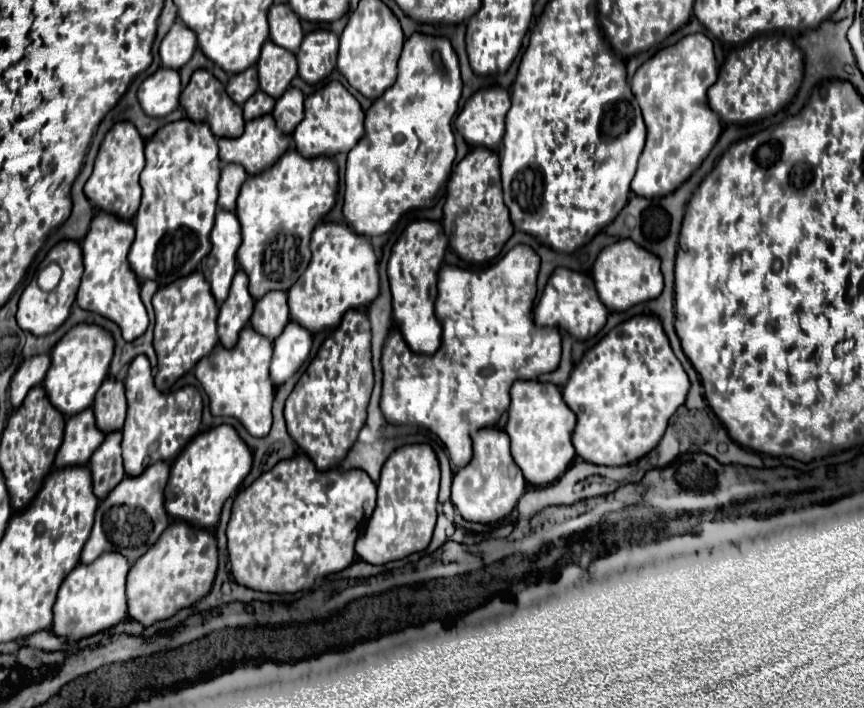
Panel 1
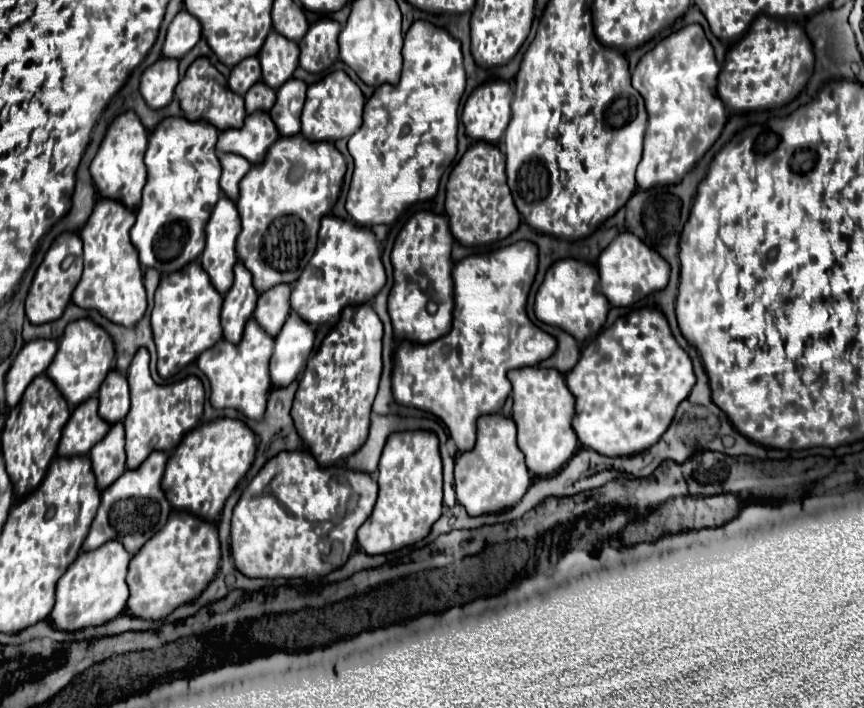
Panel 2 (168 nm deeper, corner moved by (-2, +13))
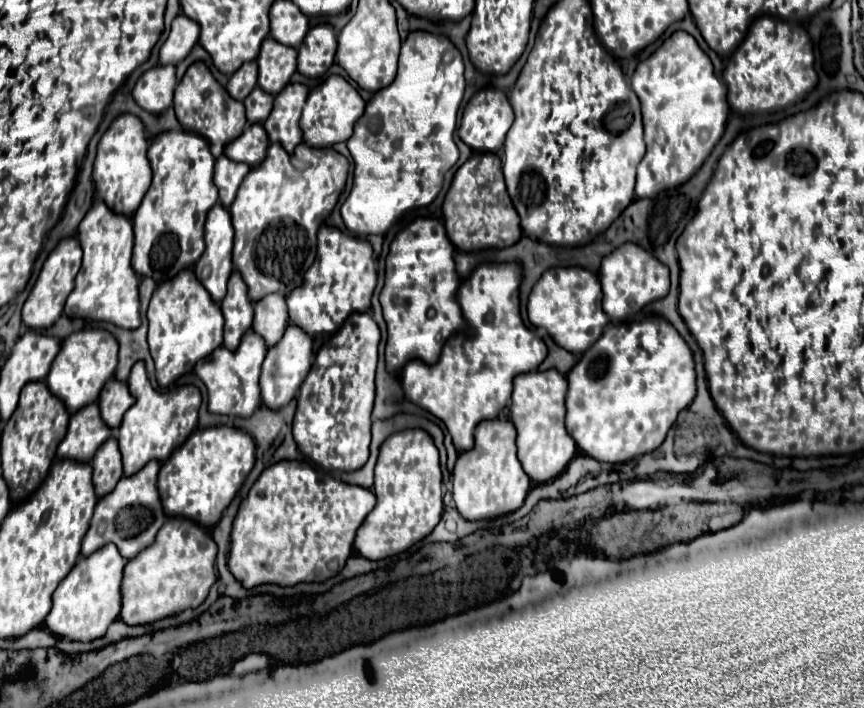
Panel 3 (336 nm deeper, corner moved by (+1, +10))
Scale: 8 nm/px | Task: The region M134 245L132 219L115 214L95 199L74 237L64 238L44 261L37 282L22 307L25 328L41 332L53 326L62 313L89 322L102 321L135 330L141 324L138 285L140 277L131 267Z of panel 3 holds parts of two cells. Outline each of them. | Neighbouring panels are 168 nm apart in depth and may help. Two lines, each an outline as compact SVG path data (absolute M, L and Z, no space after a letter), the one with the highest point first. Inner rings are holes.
M95 199L78 226L75 235L82 248L82 265L75 277L75 286L69 294L64 314L89 322L102 321L119 328L135 330L141 324L138 285L140 277L131 267L134 245L132 219L115 214L100 199Z
M76 236L66 237L48 256L44 261L45 264L43 264L37 282L28 296L29 298L25 300L22 307L22 322L25 328L38 332L53 326L53 323L64 313L66 300L73 291L75 277L82 265L82 248Z

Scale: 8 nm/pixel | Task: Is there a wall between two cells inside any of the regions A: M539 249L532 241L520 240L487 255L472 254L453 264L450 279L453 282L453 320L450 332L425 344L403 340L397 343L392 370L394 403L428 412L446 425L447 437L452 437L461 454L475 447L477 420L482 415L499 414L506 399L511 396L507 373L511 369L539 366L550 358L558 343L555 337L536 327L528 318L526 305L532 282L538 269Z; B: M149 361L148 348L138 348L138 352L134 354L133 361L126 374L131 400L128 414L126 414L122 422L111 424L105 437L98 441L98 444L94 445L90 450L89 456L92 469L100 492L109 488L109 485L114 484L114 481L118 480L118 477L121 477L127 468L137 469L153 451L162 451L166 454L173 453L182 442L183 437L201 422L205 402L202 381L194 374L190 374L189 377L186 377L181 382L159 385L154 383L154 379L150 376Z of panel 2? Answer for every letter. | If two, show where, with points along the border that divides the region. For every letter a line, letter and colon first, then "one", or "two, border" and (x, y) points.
A: one
B: two, border (122, 422), (124, 430), (123, 451), (126, 455), (125, 465), (127, 467)

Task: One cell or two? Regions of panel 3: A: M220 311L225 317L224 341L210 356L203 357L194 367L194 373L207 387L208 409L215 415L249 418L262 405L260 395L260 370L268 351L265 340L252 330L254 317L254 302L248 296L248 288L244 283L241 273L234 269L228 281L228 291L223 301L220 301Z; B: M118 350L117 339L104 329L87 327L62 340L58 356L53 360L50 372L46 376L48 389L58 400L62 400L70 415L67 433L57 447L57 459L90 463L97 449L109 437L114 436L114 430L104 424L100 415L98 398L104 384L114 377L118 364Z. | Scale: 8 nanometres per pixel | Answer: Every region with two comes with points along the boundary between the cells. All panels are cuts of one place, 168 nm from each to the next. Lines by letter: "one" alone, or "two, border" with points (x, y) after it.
A: two, border (251, 329), (241, 338), (238, 346), (232, 351), (224, 345), (222, 346)
B: two, border (97, 403), (88, 403), (70, 415)

